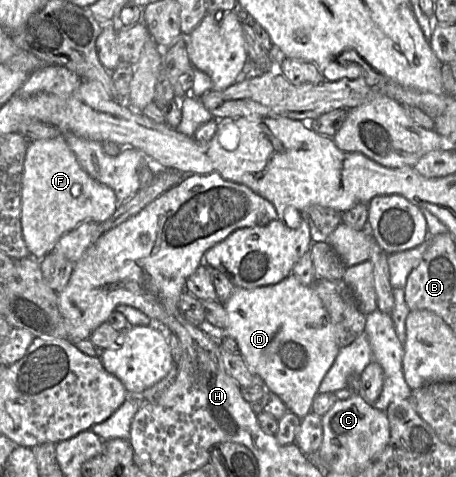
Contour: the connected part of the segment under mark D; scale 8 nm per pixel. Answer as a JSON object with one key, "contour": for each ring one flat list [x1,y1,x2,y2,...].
{"contour":[[290,273,275,284,254,288,234,286,223,305,226,310,226,325,223,328,226,335,236,340,240,354,250,369,263,379,266,390,279,396,288,411,301,419,312,412,319,386,340,349,330,315,314,288,304,285]]}

